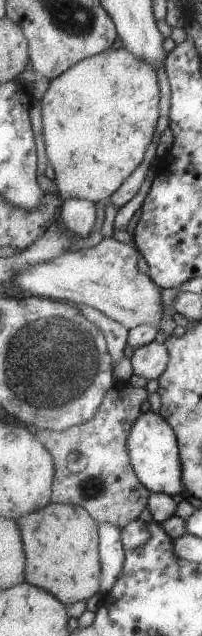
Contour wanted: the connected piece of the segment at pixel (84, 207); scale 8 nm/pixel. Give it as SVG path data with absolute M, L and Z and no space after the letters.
M68 198L61 206L60 220L78 237L88 239L96 224L96 203L82 198Z

